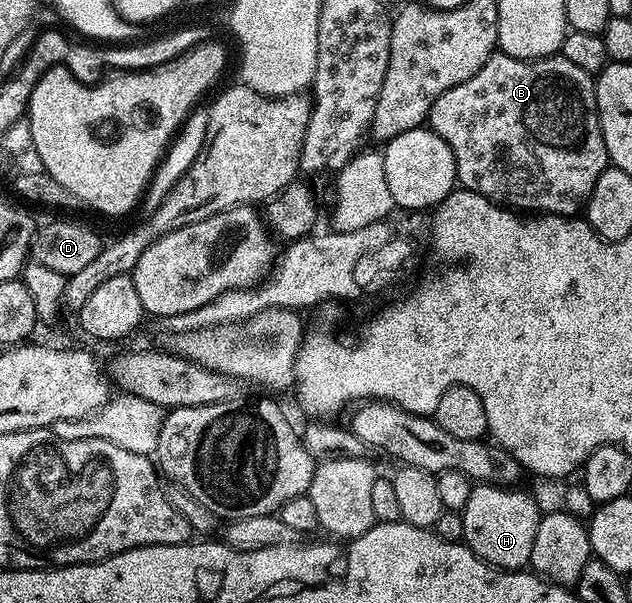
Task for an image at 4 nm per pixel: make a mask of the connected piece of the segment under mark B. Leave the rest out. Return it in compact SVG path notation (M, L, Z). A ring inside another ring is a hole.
M493 53L486 61L486 65L482 65L482 69L478 69L478 73L470 77L470 81L462 81L462 85L454 85L454 89L446 89L446 93L442 93L438 101L434 101L426 123L431 131L442 137L442 141L446 141L446 145L450 145L456 162L457 184L463 190L484 195L492 202L509 209L523 209L528 213L575 216L579 212L576 210L579 207L581 210L587 204L598 177L610 165L606 153L606 141L602 137L602 129L598 121L596 85L593 76L578 69L578 65L573 65L571 61L566 61L559 53L547 59L515 59L503 53Z

